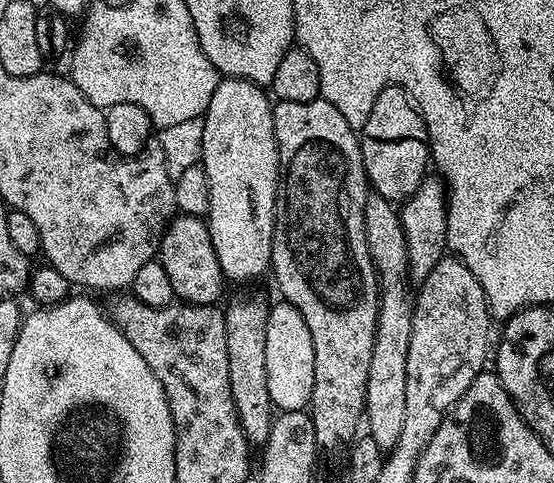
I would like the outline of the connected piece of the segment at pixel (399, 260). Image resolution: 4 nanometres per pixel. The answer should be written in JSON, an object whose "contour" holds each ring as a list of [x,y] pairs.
{"contour":[[[368,191],[363,206],[363,226],[369,247],[369,256],[373,259],[373,267],[377,269],[379,281],[379,303],[377,306],[377,333],[373,339],[371,350],[371,366],[367,366],[367,390],[365,391],[364,427],[367,435],[373,439],[384,453],[390,452],[399,442],[399,434],[403,434],[403,421],[407,415],[407,350],[411,350],[411,322],[413,321],[414,293],[407,279],[409,266],[405,255],[405,235],[401,229],[401,220],[394,201],[387,200],[377,192]]]}

